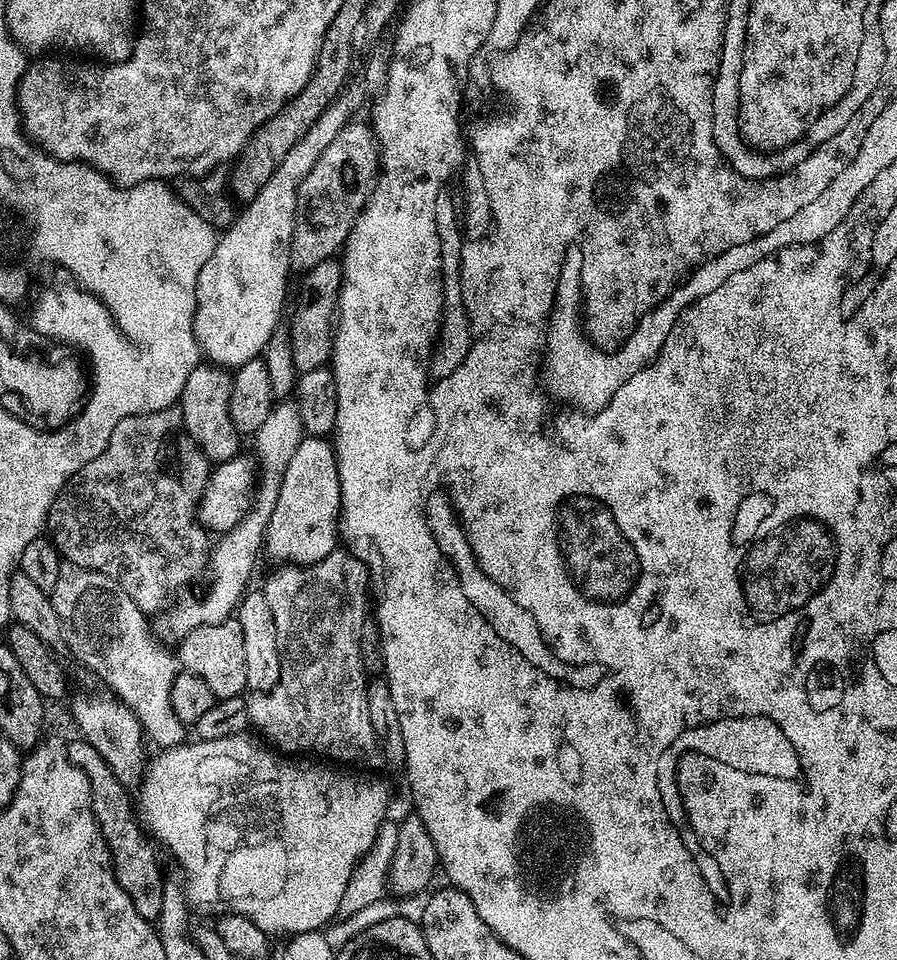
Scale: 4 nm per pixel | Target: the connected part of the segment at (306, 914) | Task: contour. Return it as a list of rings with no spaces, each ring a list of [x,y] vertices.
[[[241,734],[217,738],[213,741],[197,739],[193,742],[194,744],[185,742],[179,744],[177,748],[157,751],[155,753],[157,756],[153,760],[151,757],[147,761],[144,775],[138,784],[138,789],[140,788],[138,820],[150,833],[151,839],[161,849],[164,847],[176,859],[177,866],[181,868],[177,869],[184,878],[184,894],[188,897],[189,905],[195,911],[197,908],[200,912],[241,916],[254,922],[254,926],[258,926],[258,930],[269,934],[285,932],[285,937],[288,938],[297,936],[300,932],[319,932],[324,928],[323,924],[337,919],[338,902],[342,902],[346,882],[350,882],[350,874],[354,874],[357,862],[364,857],[366,850],[370,850],[370,846],[378,834],[378,826],[385,823],[384,811],[388,808],[388,788],[382,781],[375,780],[372,776],[355,776],[352,773],[355,771],[352,770],[341,770],[339,767],[325,766],[320,762],[295,764],[292,761],[295,759],[285,758],[273,751],[271,747],[265,746],[259,739],[256,740],[251,740],[248,734]]]

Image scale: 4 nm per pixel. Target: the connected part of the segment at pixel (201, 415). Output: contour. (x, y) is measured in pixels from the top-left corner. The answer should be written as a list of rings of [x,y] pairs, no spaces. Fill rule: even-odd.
[[[211,362],[203,363],[197,368],[189,367],[186,386],[182,386],[178,407],[190,438],[194,438],[194,442],[204,451],[209,461],[217,465],[241,455],[242,433],[234,426],[234,422],[230,422],[232,372]]]

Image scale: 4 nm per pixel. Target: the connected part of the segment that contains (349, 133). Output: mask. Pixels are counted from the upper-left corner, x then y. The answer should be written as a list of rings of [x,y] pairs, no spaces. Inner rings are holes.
[[[353,122],[338,130],[334,142],[322,150],[322,158],[310,166],[310,174],[296,188],[296,229],[290,250],[293,269],[313,268],[318,262],[333,259],[343,249],[380,172],[380,146],[371,127]]]

